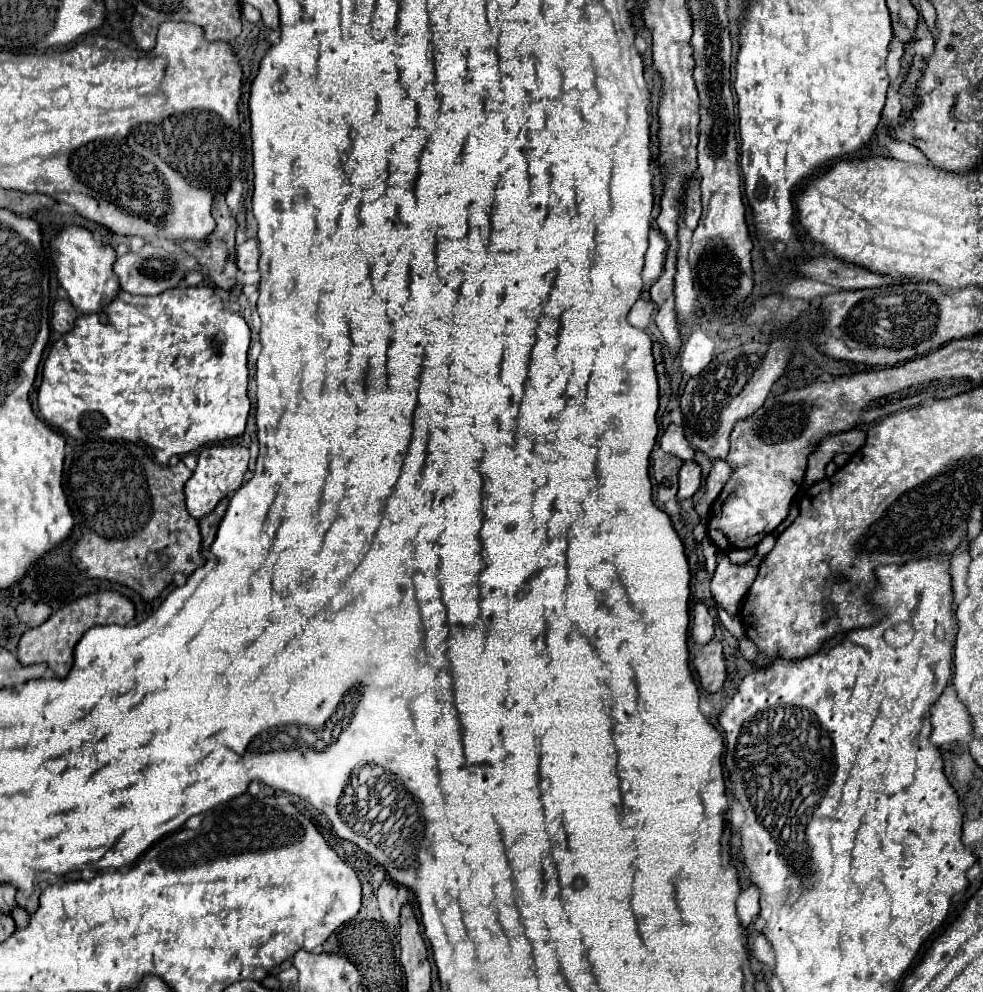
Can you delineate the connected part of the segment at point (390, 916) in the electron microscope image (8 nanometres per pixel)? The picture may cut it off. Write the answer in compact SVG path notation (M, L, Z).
M384 881L380 885L380 889L378 889L378 907L380 907L382 919L398 933L402 903L398 899L398 887L392 881Z

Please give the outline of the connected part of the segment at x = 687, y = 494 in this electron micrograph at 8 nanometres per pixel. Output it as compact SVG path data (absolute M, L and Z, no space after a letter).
M688 461L682 465L680 469L680 489L678 489L678 495L676 499L678 501L684 501L684 499L690 499L702 485L702 475L700 475L700 465L694 463L694 461Z

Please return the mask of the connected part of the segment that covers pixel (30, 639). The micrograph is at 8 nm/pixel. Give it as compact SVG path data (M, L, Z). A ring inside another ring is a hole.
M100 591L92 595L84 595L78 601L72 601L50 615L40 627L28 629L18 643L18 661L22 665L46 663L56 677L64 677L72 667L72 653L80 637L96 625L126 625L134 619L134 605L130 599L120 595L118 591Z

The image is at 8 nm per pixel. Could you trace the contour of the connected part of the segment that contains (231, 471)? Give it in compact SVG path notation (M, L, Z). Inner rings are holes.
M236 443L206 445L200 451L196 471L186 483L186 503L194 519L202 519L204 515L208 515L218 505L220 499L230 497L242 485L242 477L248 471L248 459L250 459L250 449Z

